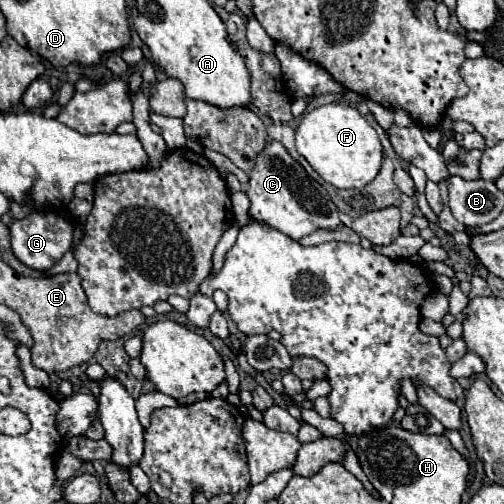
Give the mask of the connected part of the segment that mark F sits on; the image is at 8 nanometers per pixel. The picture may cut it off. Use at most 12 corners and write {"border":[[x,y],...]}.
{"border":[[347,103],[301,117],[297,151],[337,189],[361,189],[383,147]]}

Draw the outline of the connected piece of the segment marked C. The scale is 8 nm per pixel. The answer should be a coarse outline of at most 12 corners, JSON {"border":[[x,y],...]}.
{"border":[[277,141],[249,175],[249,215],[291,239],[341,227],[325,187]]}

